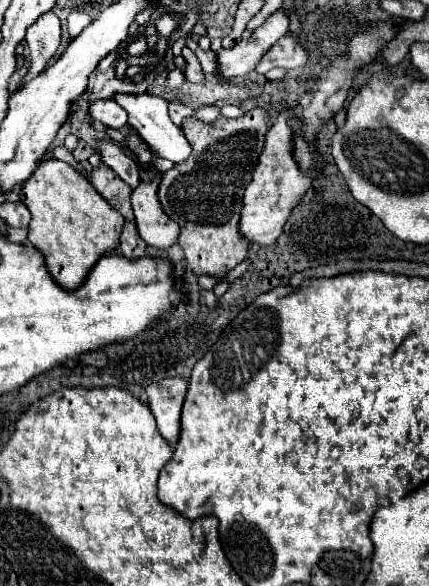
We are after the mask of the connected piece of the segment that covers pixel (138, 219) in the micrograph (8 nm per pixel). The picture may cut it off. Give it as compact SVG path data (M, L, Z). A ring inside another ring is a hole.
M157 173L155 181L141 181L139 187L131 195L131 205L135 213L135 223L139 229L141 239L161 251L167 251L173 243L177 243L179 237L179 225L171 221L157 199L157 185L159 185L161 173Z

